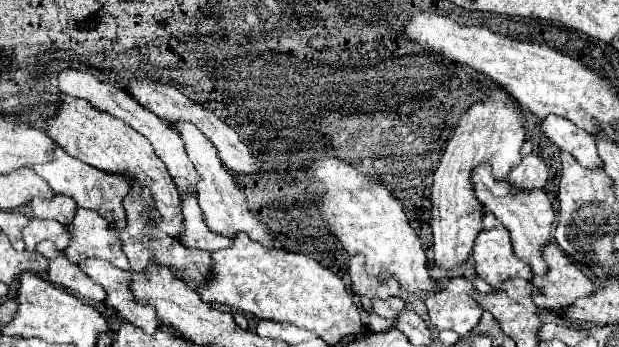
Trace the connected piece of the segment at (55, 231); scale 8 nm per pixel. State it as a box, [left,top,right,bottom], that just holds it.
[23,219,69,251]

